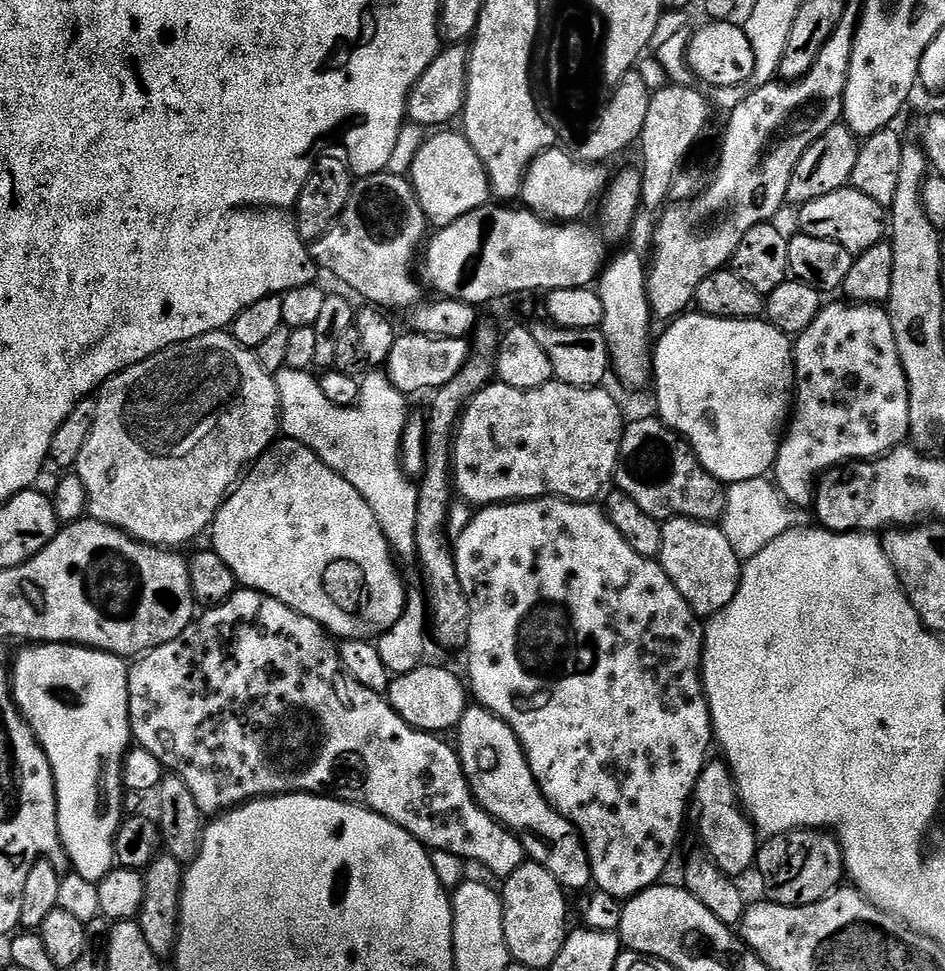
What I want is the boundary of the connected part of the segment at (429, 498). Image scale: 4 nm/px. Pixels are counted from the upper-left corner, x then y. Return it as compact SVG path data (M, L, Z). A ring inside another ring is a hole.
M477 327L474 332L474 351L469 355L466 366L446 386L435 389L432 409L426 412L427 440L425 442L425 470L419 477L418 487L418 530L416 531L416 558L420 565L420 575L424 581L424 599L426 601L426 620L430 625L430 636L448 648L463 649L468 643L468 593L462 590L458 582L456 558L453 545L450 543L448 530L448 507L454 503L454 481L452 479L452 442L456 435L456 425L460 414L471 400L472 395L481 392L487 384L493 383L496 361L493 356L500 346L500 336L492 328Z

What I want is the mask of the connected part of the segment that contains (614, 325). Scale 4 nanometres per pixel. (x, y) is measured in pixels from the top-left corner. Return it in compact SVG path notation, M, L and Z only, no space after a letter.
M620 252L605 263L594 287L600 297L600 326L608 343L610 368L624 384L632 388L649 387L654 351L654 317L648 305L646 260L636 252Z

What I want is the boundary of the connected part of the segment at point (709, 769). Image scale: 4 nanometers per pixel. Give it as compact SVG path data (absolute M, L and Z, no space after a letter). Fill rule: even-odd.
M709 759L701 770L691 798L690 820L696 823L696 834L708 850L707 859L720 867L727 876L735 877L753 868L758 851L758 833L748 819L744 805L740 803L736 780L723 759Z

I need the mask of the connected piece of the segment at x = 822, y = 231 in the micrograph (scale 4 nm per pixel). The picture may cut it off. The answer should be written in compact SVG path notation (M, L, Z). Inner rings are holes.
M851 186L834 190L834 194L822 194L822 198L814 198L814 202L801 204L797 212L800 212L796 216L799 235L838 242L838 246L846 246L846 250L854 254L870 250L870 246L881 243L886 236L885 205L874 202L874 198L866 198L866 194Z

